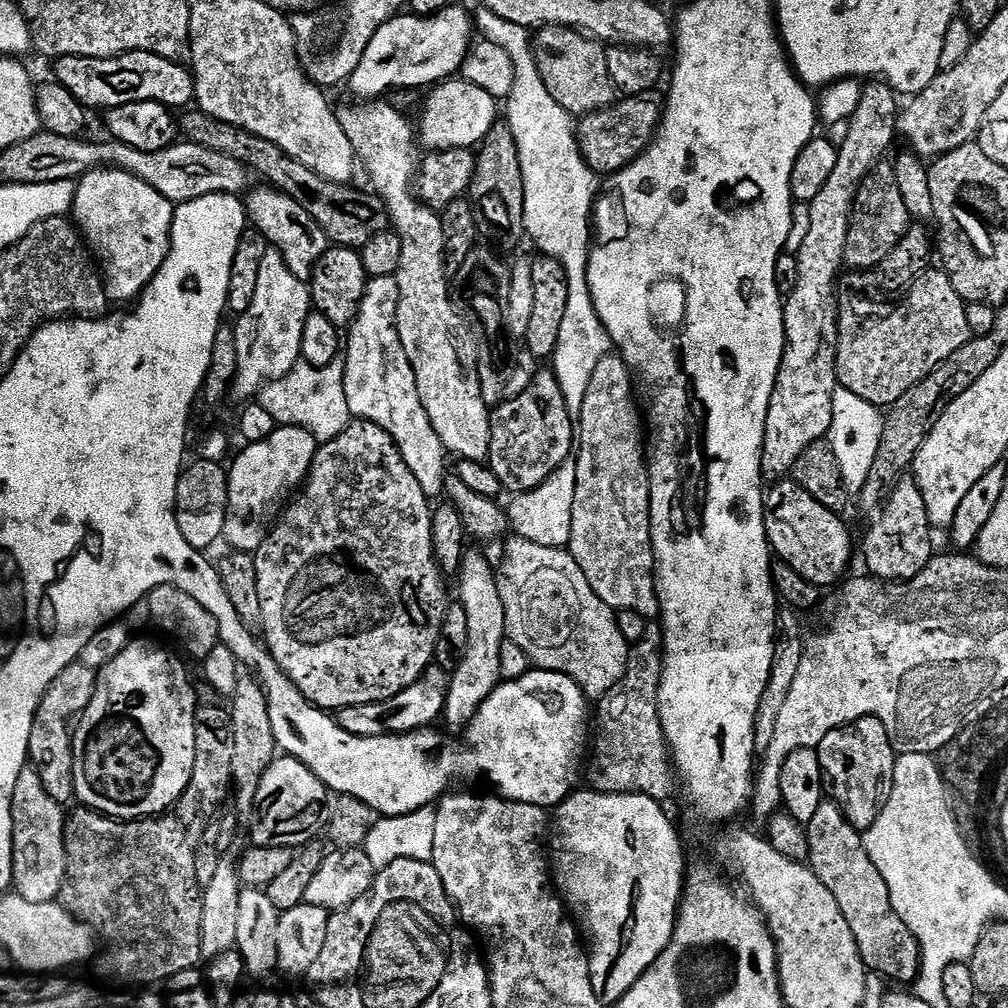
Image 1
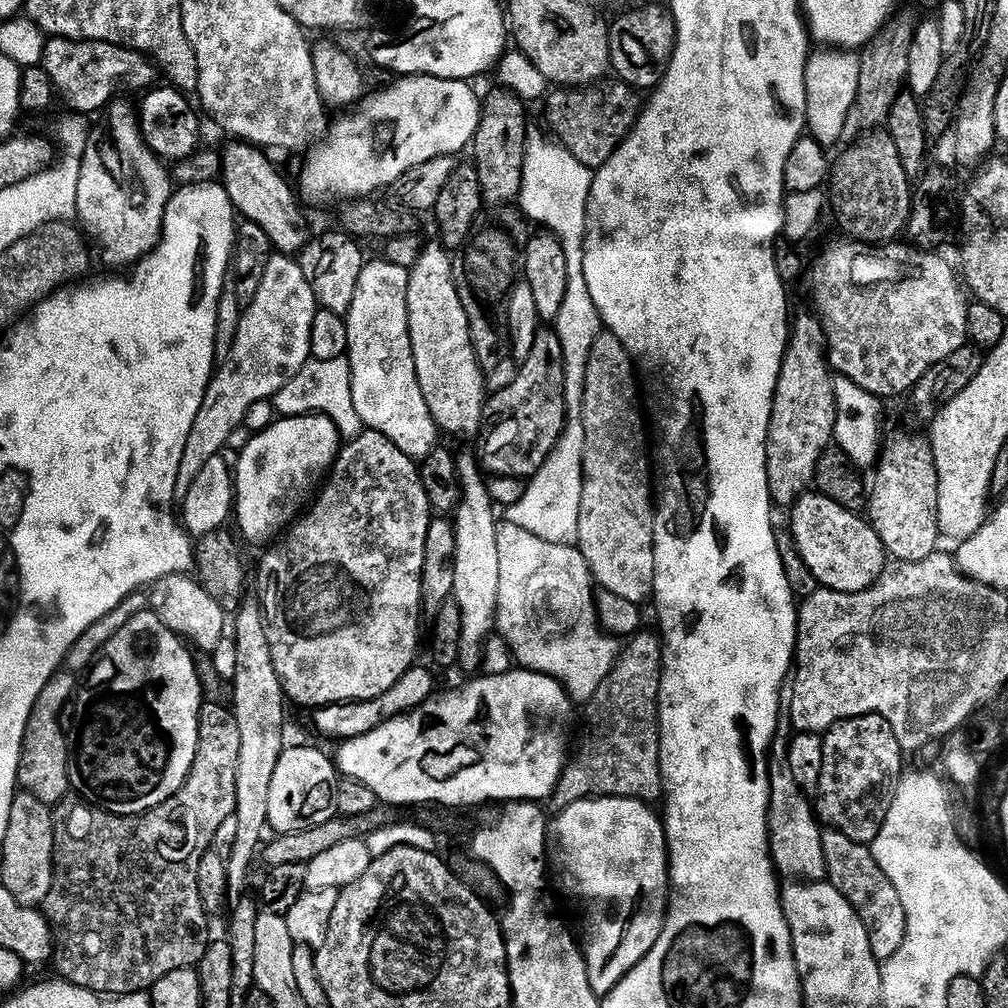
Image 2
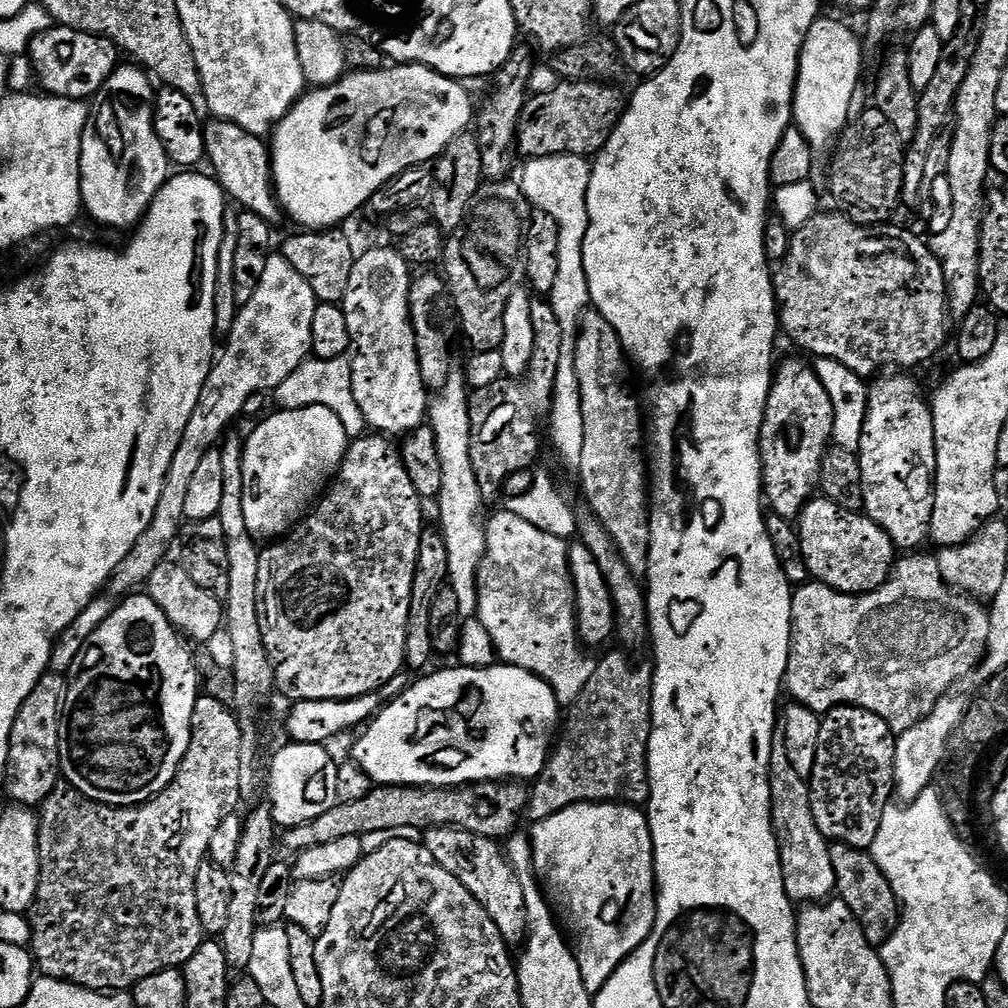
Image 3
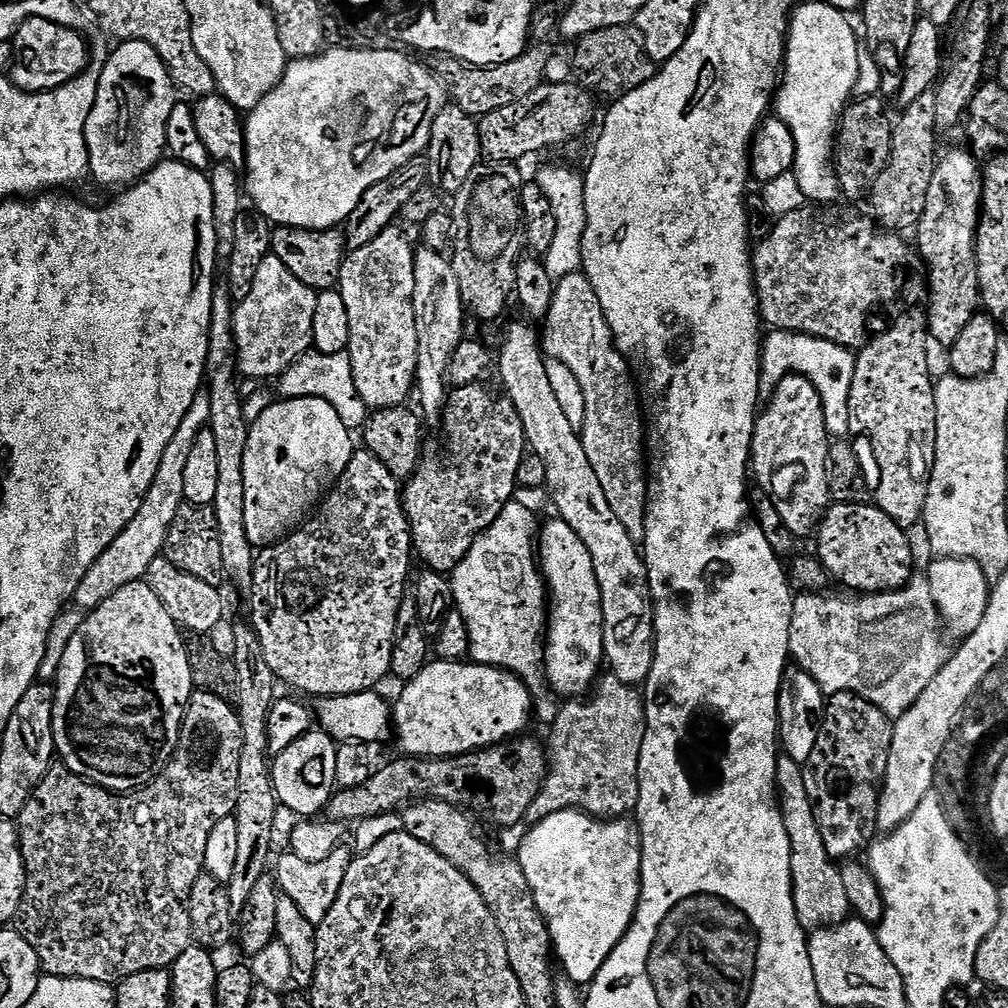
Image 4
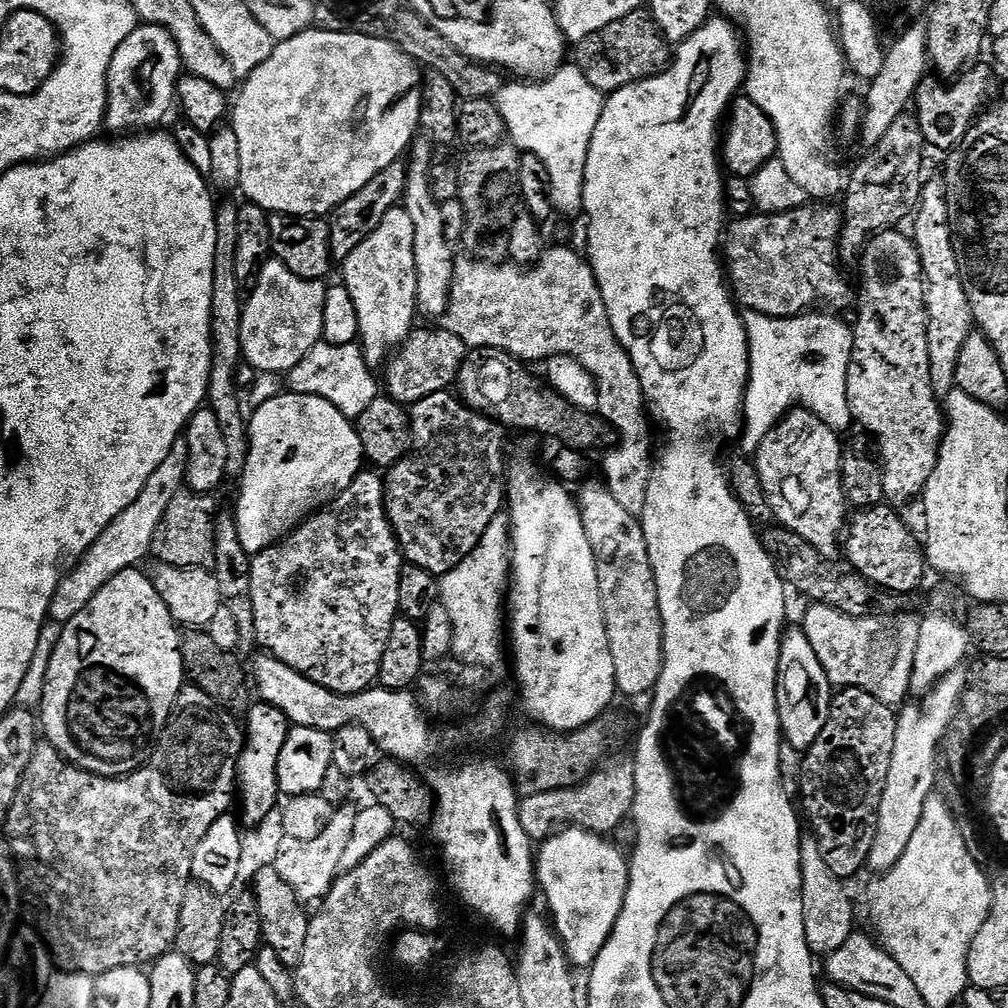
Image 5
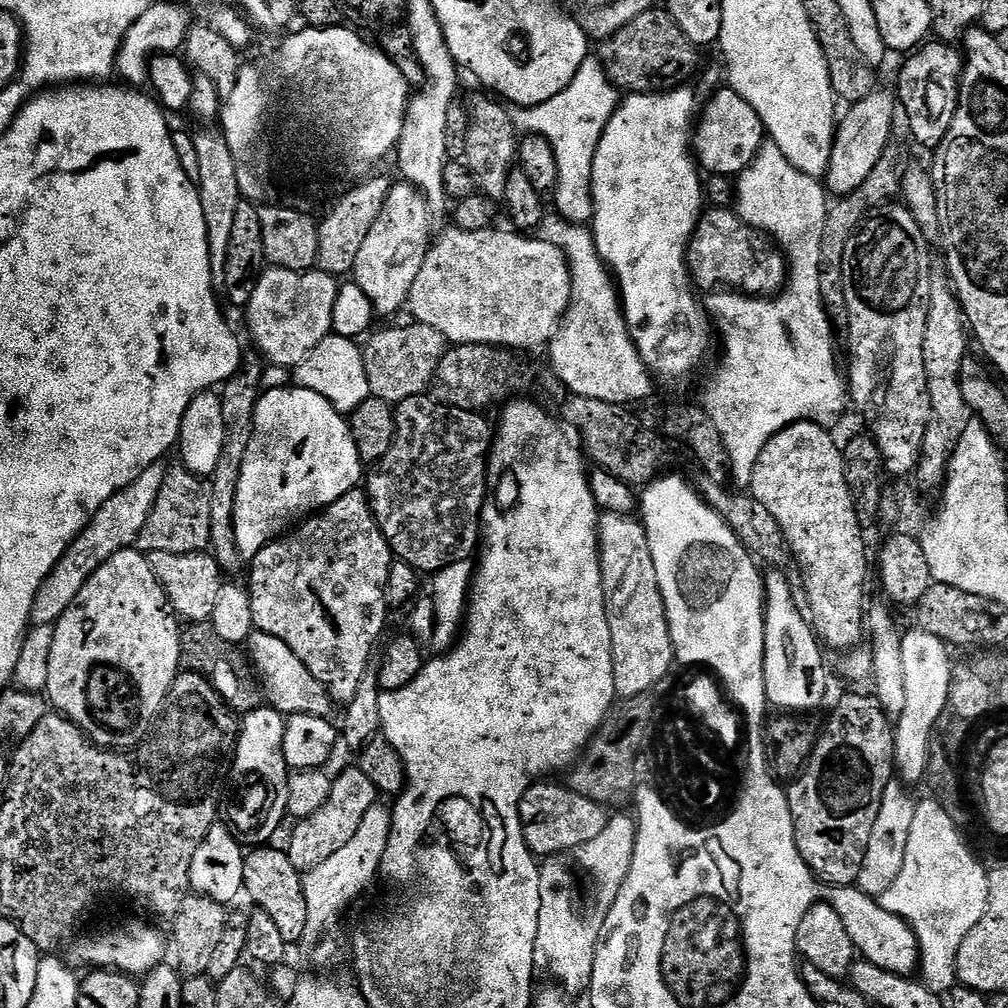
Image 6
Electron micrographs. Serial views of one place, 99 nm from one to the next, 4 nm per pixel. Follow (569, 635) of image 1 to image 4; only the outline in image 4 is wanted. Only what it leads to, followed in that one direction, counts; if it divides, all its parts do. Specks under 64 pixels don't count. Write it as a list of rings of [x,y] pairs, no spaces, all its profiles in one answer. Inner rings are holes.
[[[511,503],[504,507],[502,514],[474,542],[470,554],[450,573],[452,599],[455,611],[462,614],[466,628],[470,630],[471,663],[485,664],[511,672],[528,687],[534,701],[534,716],[544,726],[556,720],[558,700],[544,671],[544,641],[548,627],[550,597],[544,583],[542,569],[538,563],[538,520],[537,513],[526,510],[526,506]]]

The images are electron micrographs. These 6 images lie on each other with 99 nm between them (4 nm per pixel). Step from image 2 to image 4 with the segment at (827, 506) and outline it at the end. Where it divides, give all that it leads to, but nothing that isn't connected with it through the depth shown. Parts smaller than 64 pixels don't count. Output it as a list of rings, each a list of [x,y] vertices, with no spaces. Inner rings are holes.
[[[833,503],[818,525],[815,555],[829,577],[856,594],[893,592],[914,579],[909,533],[899,528],[875,503]]]

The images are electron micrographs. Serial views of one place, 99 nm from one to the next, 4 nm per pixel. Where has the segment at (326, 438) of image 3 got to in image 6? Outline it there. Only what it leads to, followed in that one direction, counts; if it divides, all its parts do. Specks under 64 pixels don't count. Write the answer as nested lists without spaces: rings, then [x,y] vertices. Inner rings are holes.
[[[299,386],[265,391],[256,404],[256,413],[252,419],[252,437],[246,450],[246,458],[242,462],[242,478],[238,478],[238,498],[234,502],[234,534],[238,538],[238,550],[244,555],[245,561],[251,562],[267,544],[285,535],[289,529],[309,519],[313,514],[329,508],[334,502],[338,502],[344,497],[347,492],[353,491],[359,485],[356,484],[359,480],[361,483],[362,472],[360,476],[360,471],[362,471],[360,455],[358,454],[358,446],[354,446],[349,421],[337,412],[334,406],[330,406],[330,402],[326,402],[326,398],[322,398],[322,394],[314,394],[314,390],[306,390]]]

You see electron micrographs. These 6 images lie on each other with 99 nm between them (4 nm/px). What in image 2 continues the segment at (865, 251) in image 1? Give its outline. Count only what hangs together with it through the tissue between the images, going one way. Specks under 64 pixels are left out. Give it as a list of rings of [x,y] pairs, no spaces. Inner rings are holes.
[[[876,130],[871,134],[864,134],[851,146],[843,149],[840,161],[835,161],[830,172],[830,208],[836,211],[840,219],[840,228],[845,237],[851,238],[862,244],[883,246],[895,241],[908,225],[911,216],[911,204],[914,184],[902,168],[901,159],[898,158],[897,147],[887,131]]]

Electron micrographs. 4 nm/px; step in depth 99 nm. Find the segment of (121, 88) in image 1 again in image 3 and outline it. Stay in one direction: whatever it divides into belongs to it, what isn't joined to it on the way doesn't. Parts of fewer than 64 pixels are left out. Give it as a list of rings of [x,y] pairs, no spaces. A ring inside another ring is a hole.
[[[53,26],[38,34],[28,45],[26,55],[32,62],[35,79],[49,96],[87,101],[95,97],[100,87],[118,66],[118,49],[105,36],[95,36],[82,30]]]

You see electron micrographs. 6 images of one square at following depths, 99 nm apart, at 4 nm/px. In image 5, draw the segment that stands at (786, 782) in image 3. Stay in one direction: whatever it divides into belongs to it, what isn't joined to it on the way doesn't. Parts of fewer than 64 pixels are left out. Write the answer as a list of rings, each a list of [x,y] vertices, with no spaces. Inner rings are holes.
[[[808,834],[800,841],[800,915],[804,919],[804,947],[816,956],[827,958],[843,946],[846,938],[854,935],[856,912],[852,900],[844,889],[845,881],[826,866],[826,858],[818,846],[815,835]]]

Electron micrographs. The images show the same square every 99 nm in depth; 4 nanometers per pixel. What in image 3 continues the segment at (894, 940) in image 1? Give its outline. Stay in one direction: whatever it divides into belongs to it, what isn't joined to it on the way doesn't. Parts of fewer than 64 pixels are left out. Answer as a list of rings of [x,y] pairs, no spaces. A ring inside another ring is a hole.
[[[833,843],[830,847],[830,866],[834,866],[836,879],[835,895],[846,906],[850,906],[853,918],[862,926],[862,934],[873,944],[884,944],[892,936],[896,922],[900,919],[900,905],[896,902],[896,895],[882,870],[876,864],[871,851]]]

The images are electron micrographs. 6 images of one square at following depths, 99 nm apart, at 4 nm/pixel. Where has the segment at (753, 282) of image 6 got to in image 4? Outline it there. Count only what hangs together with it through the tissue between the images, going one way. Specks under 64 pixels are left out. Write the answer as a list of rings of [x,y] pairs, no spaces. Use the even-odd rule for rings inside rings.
[[[805,206],[794,210],[790,214],[779,217],[773,223],[772,233],[759,241],[752,248],[752,279],[756,285],[756,302],[761,321],[769,329],[777,332],[801,332],[807,336],[817,336],[823,340],[842,346],[859,350],[864,347],[868,332],[868,315],[875,310],[879,304],[888,304],[900,292],[900,279],[904,276],[904,267],[908,264],[908,244],[903,235],[889,232],[879,227],[871,215],[863,216],[860,212],[851,212],[848,208],[841,206]]]

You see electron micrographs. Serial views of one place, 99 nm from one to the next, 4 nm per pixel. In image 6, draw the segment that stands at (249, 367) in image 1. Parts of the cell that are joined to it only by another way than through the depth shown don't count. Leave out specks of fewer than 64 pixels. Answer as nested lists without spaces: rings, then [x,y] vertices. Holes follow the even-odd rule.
[[[265,267],[254,290],[254,298],[250,298],[246,309],[248,328],[252,331],[253,342],[260,347],[259,355],[272,356],[271,363],[295,369],[297,364],[301,364],[308,357],[310,350],[314,350],[314,346],[318,346],[318,342],[322,342],[322,338],[326,338],[333,331],[334,306],[339,293],[340,284],[337,277],[328,272],[295,272],[285,268]],[[163,463],[150,466],[130,482],[114,498],[110,498],[94,514],[92,521],[82,530],[82,534],[66,550],[66,554],[54,566],[54,570],[46,578],[42,590],[36,595],[36,605],[32,611],[32,618],[36,624],[55,625],[56,621],[66,614],[66,610],[78,598],[82,586],[86,586],[89,578],[96,573],[98,566],[106,562],[114,554],[118,554],[124,548],[133,547],[140,539],[142,526],[150,518],[150,510],[154,510],[154,502],[158,502],[158,492],[162,490],[162,482],[166,468]]]

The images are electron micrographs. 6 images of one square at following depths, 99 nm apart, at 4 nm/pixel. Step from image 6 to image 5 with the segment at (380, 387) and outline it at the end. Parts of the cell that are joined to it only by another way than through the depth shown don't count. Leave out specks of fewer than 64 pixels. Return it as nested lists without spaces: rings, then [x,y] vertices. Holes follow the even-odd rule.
[[[413,329],[400,353],[391,357],[385,367],[387,395],[399,404],[411,406],[430,394],[447,391],[455,383],[469,351],[468,346],[448,329]]]

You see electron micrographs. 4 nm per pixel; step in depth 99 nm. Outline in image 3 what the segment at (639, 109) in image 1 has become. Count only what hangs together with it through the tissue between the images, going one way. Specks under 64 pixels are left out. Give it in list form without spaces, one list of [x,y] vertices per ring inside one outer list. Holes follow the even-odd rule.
[[[569,80],[550,90],[550,94],[528,98],[518,122],[517,151],[528,160],[561,155],[587,157],[599,152],[626,107],[626,96],[611,87],[611,83],[598,80]]]

